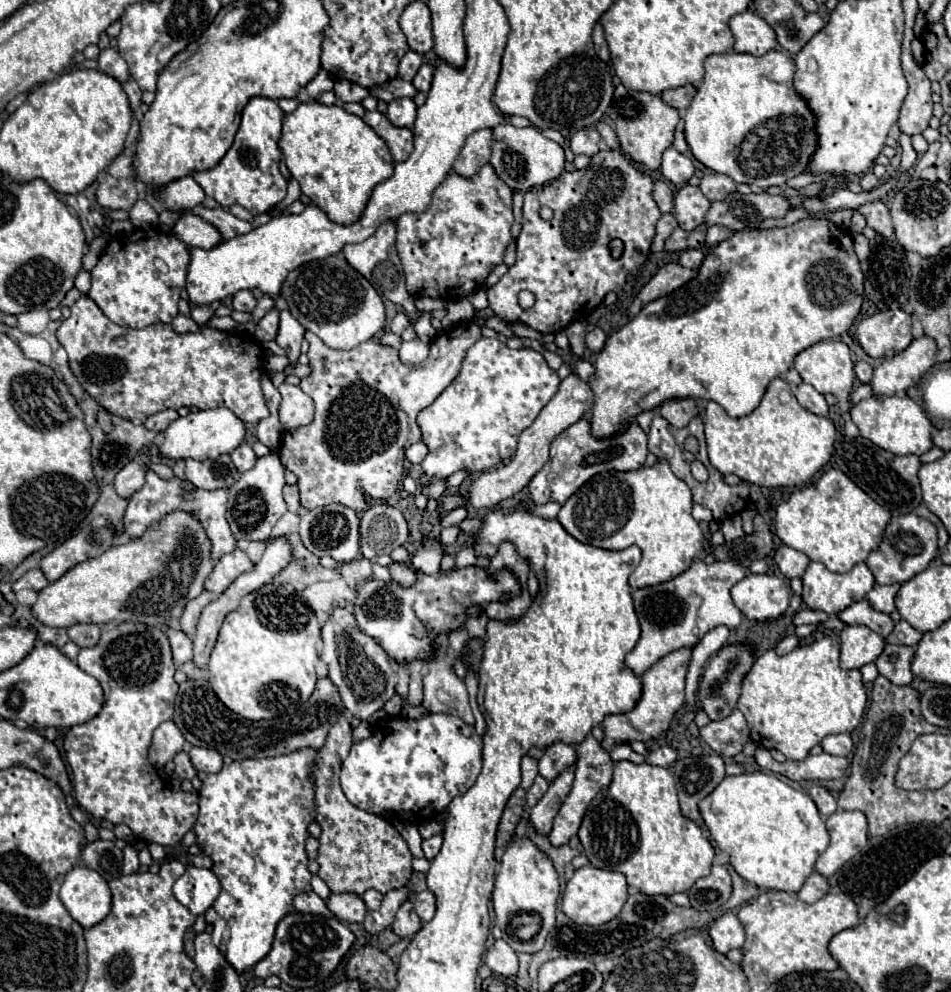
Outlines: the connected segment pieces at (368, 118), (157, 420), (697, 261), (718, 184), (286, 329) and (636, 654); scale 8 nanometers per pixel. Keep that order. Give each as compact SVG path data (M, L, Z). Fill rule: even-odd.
M377 110L367 112L363 120L387 142L395 162L403 162L405 158L409 158L409 154L413 152L413 132L409 128L393 126L389 118Z
M163 410L163 412L157 412L157 414L153 414L153 416L149 416L147 420L145 420L145 426L149 428L149 430L153 430L153 432L163 432L173 420L177 420L179 418L179 414L175 412L175 410Z
M685 250L685 252L681 252L681 256L679 256L679 264L681 264L683 268L697 270L697 268L701 266L701 262L703 262L703 252L701 252L701 250Z
M711 172L711 174L705 174L705 176L701 178L699 188L701 188L701 192L713 202L713 200L721 200L721 198L725 198L727 194L735 192L735 190L737 190L737 184L735 184L727 174Z
M281 310L281 322L279 322L279 332L275 336L275 342L287 350L289 362L297 362L303 334L305 334L305 328L291 316L291 312Z
M695 560L679 576L655 586L635 590L633 602L637 618L641 622L641 638L637 646L625 656L627 668L635 676L641 676L669 652L697 646L699 640L715 626L723 624L729 630L737 628L743 620L743 614L735 604L731 604L729 590L745 576L747 568L735 562L713 562L711 566L707 566L703 560Z

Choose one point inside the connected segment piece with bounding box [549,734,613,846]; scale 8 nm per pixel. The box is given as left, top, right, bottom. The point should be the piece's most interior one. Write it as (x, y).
(594, 771)

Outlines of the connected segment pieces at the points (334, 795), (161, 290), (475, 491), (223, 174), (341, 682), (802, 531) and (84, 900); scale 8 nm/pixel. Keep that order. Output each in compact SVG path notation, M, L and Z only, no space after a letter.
M341 716L329 730L325 746L319 748L317 766L313 770L315 780L315 804L317 804L317 822L323 828L319 836L319 876L327 882L331 892L343 894L353 892L363 896L365 890L375 888L381 894L397 890L409 884L413 868L413 854L409 852L407 842L401 838L397 828L377 814L357 810L343 794L337 778L341 774L341 762L347 758L353 744L351 726L345 716Z
M135 230L121 238L113 238L101 254L93 272L89 298L103 314L119 326L145 328L157 322L171 322L179 314L179 296L185 288L185 266L189 264L187 244L173 232Z
M569 374L565 380L561 380L561 386L559 386L559 392L551 398L551 402L539 412L537 420L533 422L533 426L529 426L521 438L519 438L519 448L515 452L515 458L511 458L511 462L507 466L497 466L495 470L491 472L483 472L479 478L475 478L475 482L469 486L469 492L467 492L467 498L465 496L459 496L459 494L451 494L451 492L445 492L441 496L441 502L439 502L439 512L441 514L447 514L455 508L461 508L461 506L473 506L473 508L491 508L511 496L515 496L517 492L521 492L529 480L543 468L543 464L549 460L549 446L551 446L551 440L561 434L565 428L569 428L571 424L575 424L581 416L585 416L585 412L593 406L593 392L589 388L587 382L579 380L577 374Z
M253 96L241 114L241 124L235 134L235 142L229 152L209 170L195 170L191 176L203 188L203 192L215 198L223 208L239 204L253 216L269 212L275 204L285 198L287 180L279 172L281 152L277 148L281 136L283 110L271 98Z
M335 608L325 626L321 660L329 668L329 678L341 690L345 708L359 720L367 720L373 712L381 710L383 704L393 696L397 684L397 670L389 662L385 650L365 632L359 630L355 616L345 608Z
M831 468L811 486L807 486L803 490L795 490L785 502L781 502L777 506L775 532L783 544L807 554L813 562L825 564L831 572L849 572L857 562L865 562L865 558L869 556L869 550L873 550L873 546L877 546L889 518L891 518L889 510L885 510L883 506L873 502L873 498L869 498L841 470Z
M75 866L67 872L59 896L73 920L83 928L99 924L111 912L111 890L107 882L85 866Z

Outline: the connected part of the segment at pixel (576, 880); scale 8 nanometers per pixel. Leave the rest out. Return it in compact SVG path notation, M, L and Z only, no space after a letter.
M583 866L583 868L575 870L573 878L565 886L561 910L567 918L571 918L577 924L601 926L601 924L613 920L621 912L625 902L627 902L627 882L621 872L601 870L595 866Z

